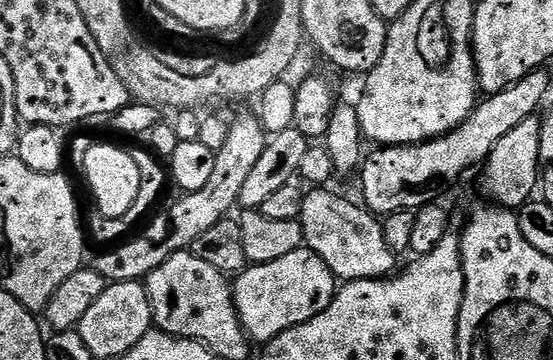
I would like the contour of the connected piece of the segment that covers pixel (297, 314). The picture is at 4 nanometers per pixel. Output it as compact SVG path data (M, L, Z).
M302 247L298 251L290 251L290 255L282 259L274 259L274 263L249 264L235 278L232 298L244 332L253 342L267 343L282 335L282 331L298 327L314 319L314 315L326 311L337 288L338 279L330 267L326 267L314 251Z

